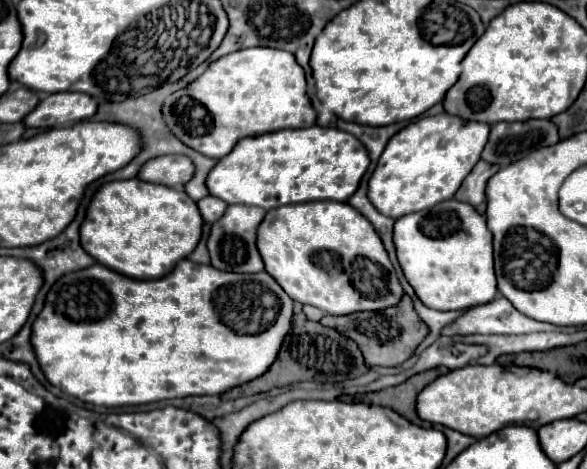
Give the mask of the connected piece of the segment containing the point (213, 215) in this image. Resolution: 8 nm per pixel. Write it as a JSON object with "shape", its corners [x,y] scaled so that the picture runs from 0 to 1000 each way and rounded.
{"shape":[[[351,418],[351,422],[337,426],[337,443],[341,443],[341,456],[344,456],[344,465],[348,465],[351,473],[358,473],[358,478],[378,465],[378,456],[382,456],[385,439],[388,439],[388,435],[385,435],[382,426],[368,422],[368,418]]]}

